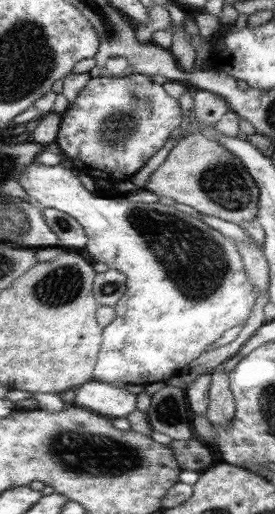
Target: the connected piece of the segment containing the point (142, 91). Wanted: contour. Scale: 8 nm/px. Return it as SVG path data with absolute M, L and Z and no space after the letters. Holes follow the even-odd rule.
M150 75L90 78L72 106L66 109L56 144L71 160L75 169L94 179L113 183L130 180L170 141L172 131L178 129L182 123L182 114L183 106L179 100L170 97L162 84L156 84ZM142 99L148 99L149 104L144 104Z

